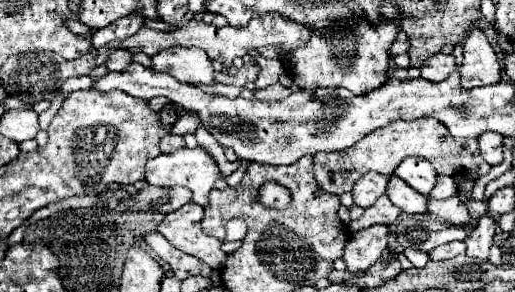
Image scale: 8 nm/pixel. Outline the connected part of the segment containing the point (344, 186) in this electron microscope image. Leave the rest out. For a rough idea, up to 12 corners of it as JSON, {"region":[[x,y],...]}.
{"region":[[439,120],[393,122],[345,152],[315,154],[325,192],[351,192],[367,172],[393,174],[407,156],[473,180],[491,166],[477,140]]}

